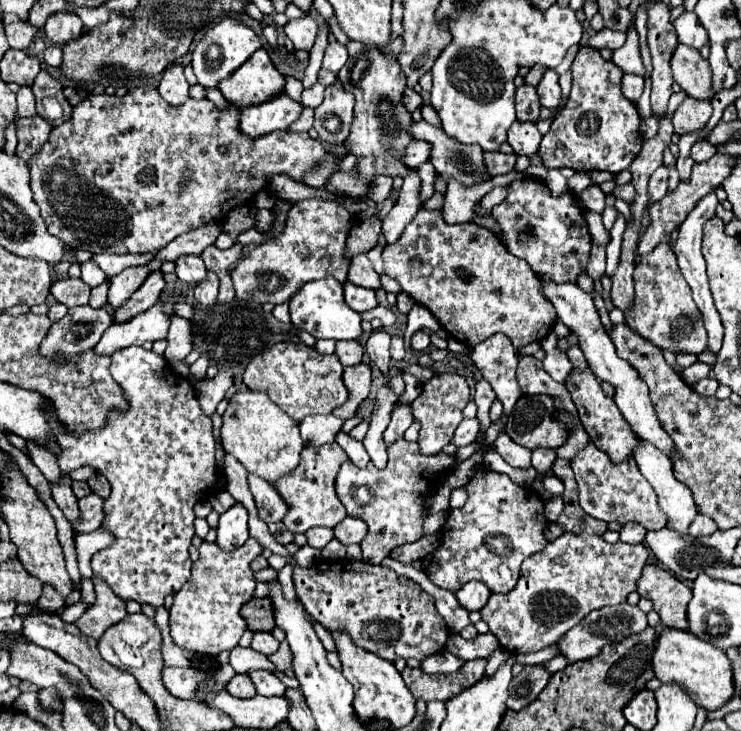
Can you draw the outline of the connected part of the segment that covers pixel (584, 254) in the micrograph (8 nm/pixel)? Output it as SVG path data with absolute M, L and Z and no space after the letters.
M537 179L513 181L509 185L507 199L501 205L493 207L493 217L501 225L501 233L507 243L507 249L515 257L525 259L535 273L545 275L553 283L575 283L577 275L581 271L585 271L587 261L589 261L589 251L591 251L591 235L589 235L589 229L587 229L587 223L583 217L583 209L577 205L577 199L571 193L555 199L555 197L551 197L549 187Z

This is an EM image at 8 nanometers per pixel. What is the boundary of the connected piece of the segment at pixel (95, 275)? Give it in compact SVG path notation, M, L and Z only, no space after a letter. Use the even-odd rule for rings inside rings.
M93 261L81 265L81 279L83 279L89 287L97 287L97 285L109 281L107 275L101 271L101 267L99 267L97 263L93 263Z

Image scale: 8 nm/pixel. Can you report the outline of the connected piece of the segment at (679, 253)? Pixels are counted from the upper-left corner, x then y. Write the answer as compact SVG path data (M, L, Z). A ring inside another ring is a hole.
M715 191L709 193L707 197L703 197L697 207L687 215L687 219L683 221L683 225L679 227L679 237L677 241L673 243L673 253L677 257L677 265L683 273L683 277L687 279L689 287L691 287L691 293L693 293L693 301L697 303L701 315L703 315L703 325L707 329L707 347L711 353L719 353L721 349L721 343L723 343L723 325L721 325L721 319L719 319L719 313L713 305L713 297L711 297L711 291L709 291L709 281L707 281L707 273L705 273L705 259L701 255L701 229L703 229L703 223L711 217L715 217L715 209L717 209L719 201L715 197Z

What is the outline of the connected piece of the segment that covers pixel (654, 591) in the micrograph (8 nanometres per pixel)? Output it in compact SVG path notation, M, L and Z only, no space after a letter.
M645 565L637 585L637 593L653 601L653 609L659 613L663 627L689 631L687 603L691 601L691 589L677 577L661 567Z

